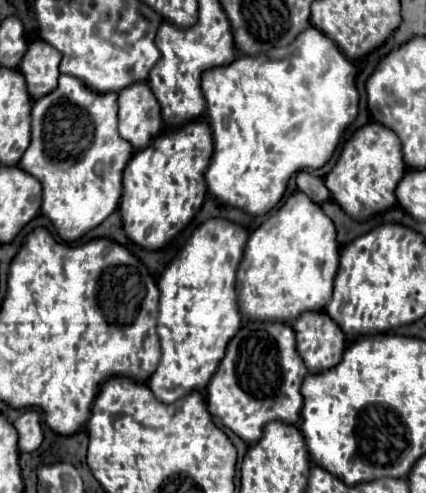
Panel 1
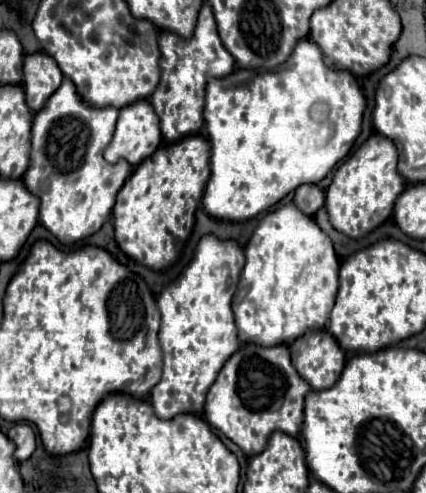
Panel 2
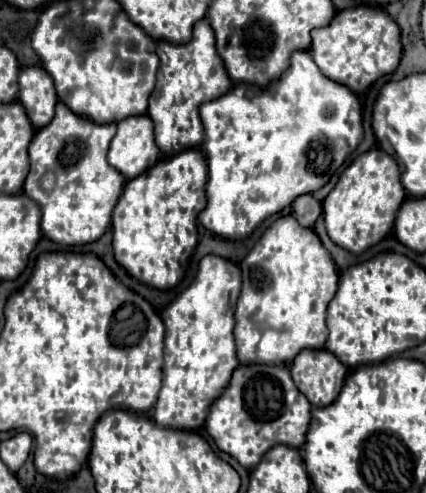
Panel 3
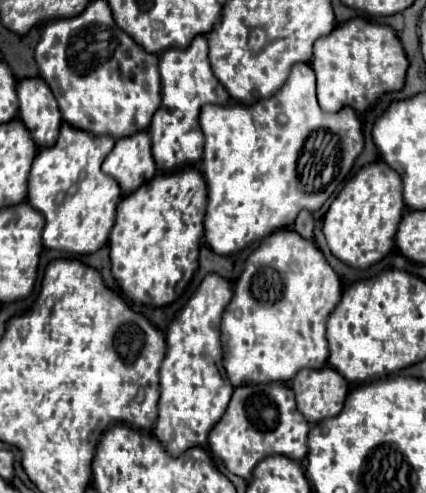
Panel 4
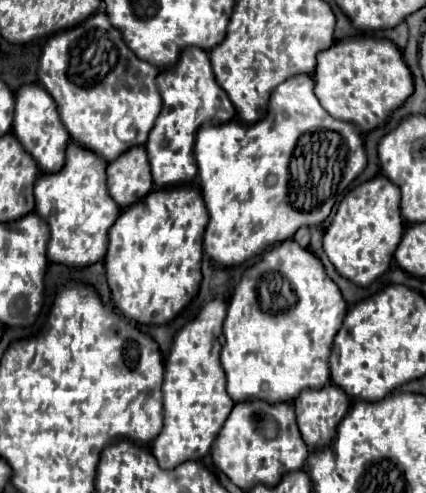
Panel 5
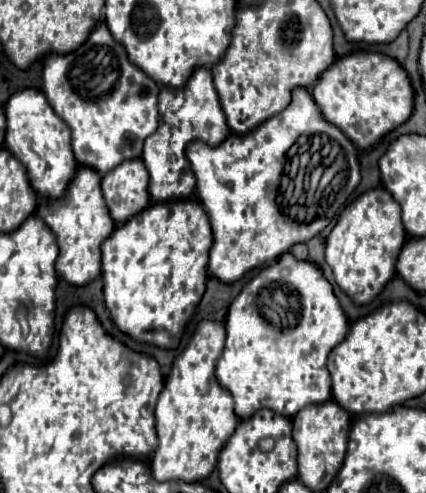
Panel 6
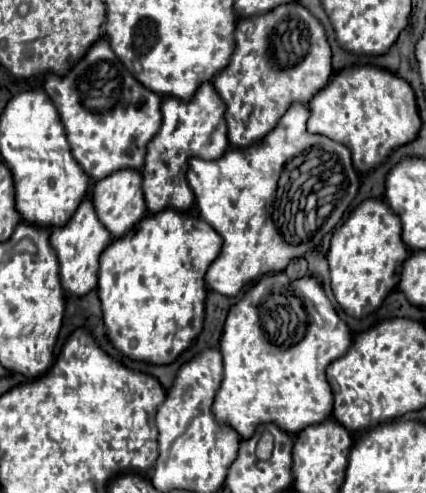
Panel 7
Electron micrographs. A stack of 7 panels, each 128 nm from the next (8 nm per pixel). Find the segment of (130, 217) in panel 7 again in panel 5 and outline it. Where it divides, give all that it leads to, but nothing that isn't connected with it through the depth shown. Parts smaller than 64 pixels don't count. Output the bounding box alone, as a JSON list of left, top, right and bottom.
[106,146,154,208]

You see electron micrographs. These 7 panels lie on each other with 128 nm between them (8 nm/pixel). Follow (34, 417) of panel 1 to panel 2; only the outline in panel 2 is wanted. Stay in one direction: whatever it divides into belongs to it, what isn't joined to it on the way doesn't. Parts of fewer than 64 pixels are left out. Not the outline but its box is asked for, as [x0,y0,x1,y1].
[8,422,36,462]

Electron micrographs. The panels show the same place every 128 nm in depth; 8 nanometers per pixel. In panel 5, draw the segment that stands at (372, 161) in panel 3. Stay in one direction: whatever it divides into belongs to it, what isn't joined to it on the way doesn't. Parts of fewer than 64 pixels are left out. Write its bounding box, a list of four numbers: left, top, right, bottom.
[324,174,404,286]

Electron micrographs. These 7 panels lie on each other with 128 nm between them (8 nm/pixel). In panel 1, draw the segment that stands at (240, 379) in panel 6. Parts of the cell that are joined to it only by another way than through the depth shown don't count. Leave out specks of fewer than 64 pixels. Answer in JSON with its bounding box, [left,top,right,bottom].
[238,192,338,322]

